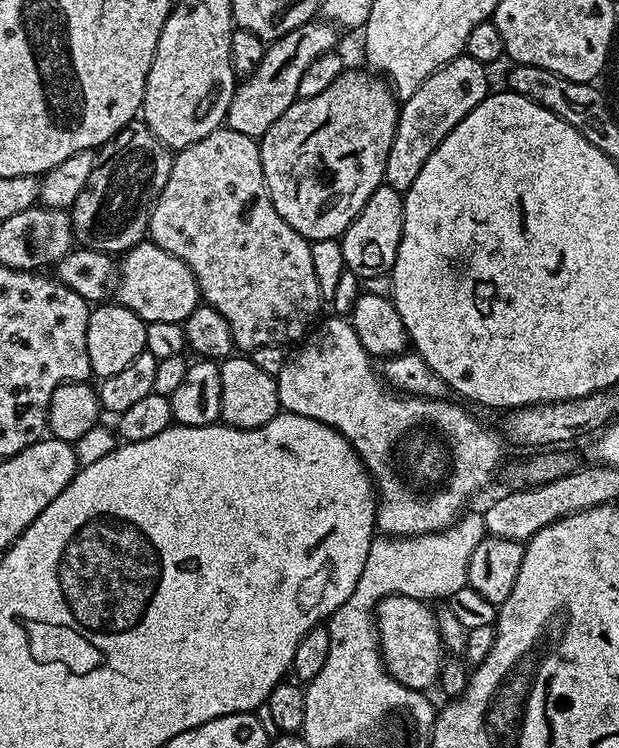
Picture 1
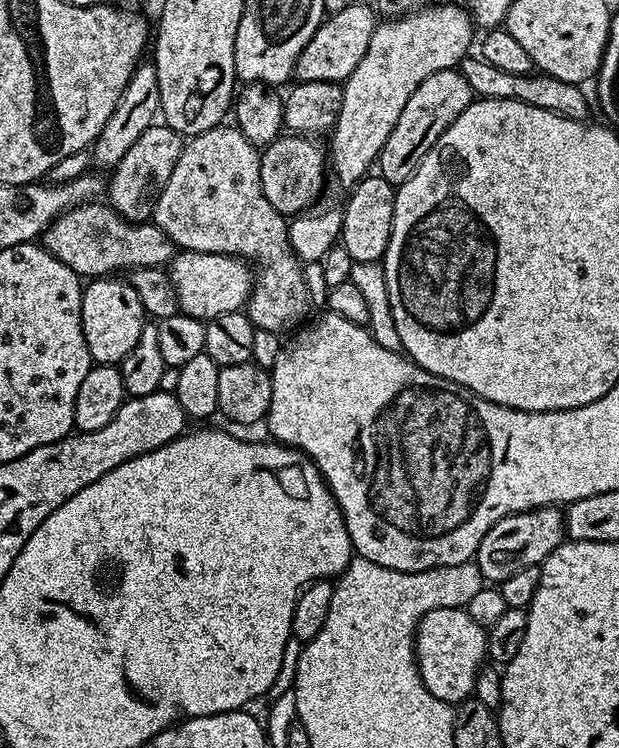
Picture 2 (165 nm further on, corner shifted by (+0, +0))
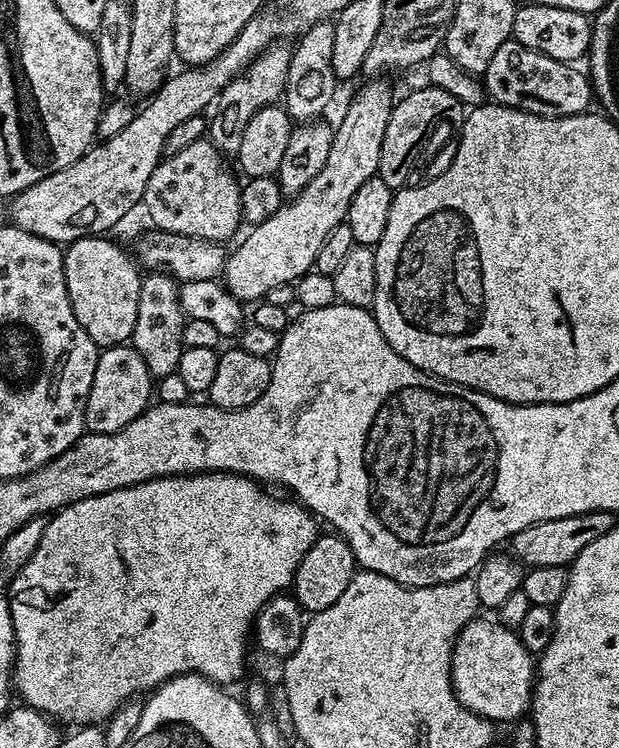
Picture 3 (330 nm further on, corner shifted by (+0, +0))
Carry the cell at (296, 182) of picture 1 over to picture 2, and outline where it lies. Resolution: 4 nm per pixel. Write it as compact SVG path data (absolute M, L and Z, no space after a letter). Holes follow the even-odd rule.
M281 134L273 144L260 152L262 190L270 206L274 206L274 210L281 212L285 218L295 218L319 201L316 199L324 188L324 172L326 176L326 152L316 143L315 139L307 136Z

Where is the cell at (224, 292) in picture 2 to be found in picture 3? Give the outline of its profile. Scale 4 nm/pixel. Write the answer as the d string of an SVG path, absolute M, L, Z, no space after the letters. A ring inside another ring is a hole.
M372 78L357 90L340 125L335 125L326 166L322 166L314 182L310 182L310 186L303 188L297 196L281 203L280 209L270 214L266 222L249 227L248 237L228 252L222 283L235 300L263 301L274 286L295 284L301 276L315 269L322 242L326 242L334 226L347 221L350 198L354 198L358 186L362 186L366 178L376 175L378 170L382 137L386 134L394 103L392 88L386 81L384 78Z

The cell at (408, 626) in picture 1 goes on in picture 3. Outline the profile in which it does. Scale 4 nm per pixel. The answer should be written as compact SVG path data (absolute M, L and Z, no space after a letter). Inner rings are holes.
M477 618L470 621L458 634L452 651L452 688L456 692L458 702L466 706L474 714L486 720L499 722L510 720L516 722L529 711L532 702L532 686L536 678L537 661L533 653L522 646L519 635L513 629L500 624L499 619L483 620Z

